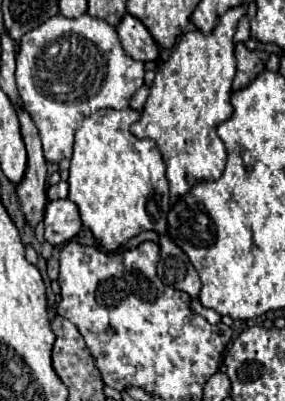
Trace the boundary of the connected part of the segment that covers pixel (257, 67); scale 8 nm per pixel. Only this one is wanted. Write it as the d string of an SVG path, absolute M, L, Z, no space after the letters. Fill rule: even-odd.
M237 43L235 45L237 75L233 79L231 91L239 91L241 87L247 87L259 73L263 73L267 57L269 57L269 53L265 53L265 51L249 51L243 43Z

